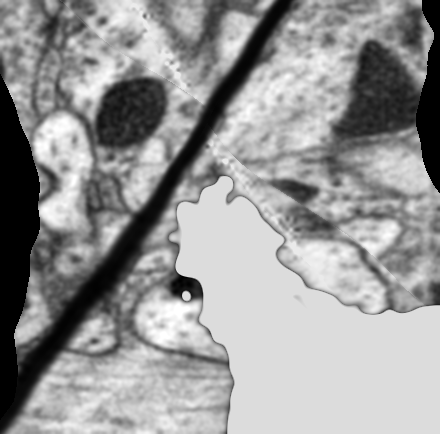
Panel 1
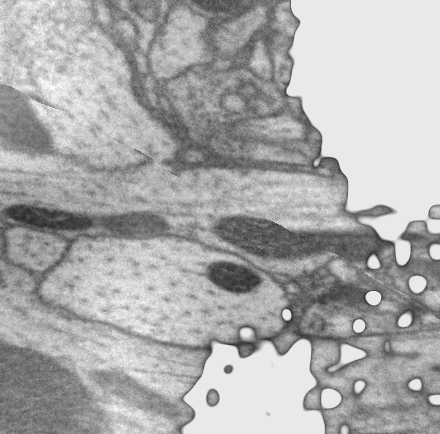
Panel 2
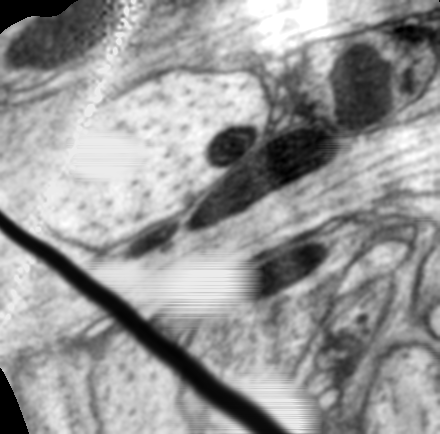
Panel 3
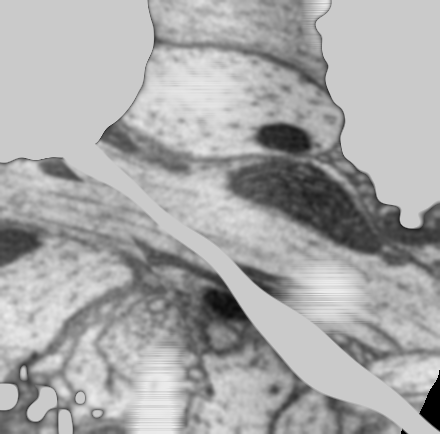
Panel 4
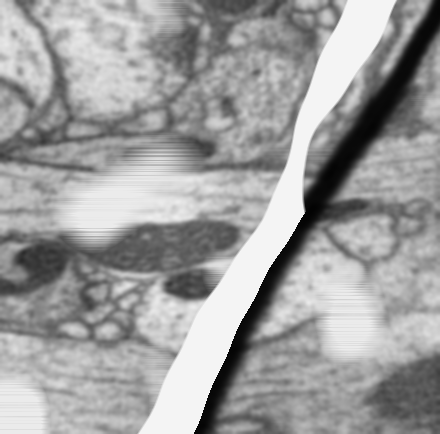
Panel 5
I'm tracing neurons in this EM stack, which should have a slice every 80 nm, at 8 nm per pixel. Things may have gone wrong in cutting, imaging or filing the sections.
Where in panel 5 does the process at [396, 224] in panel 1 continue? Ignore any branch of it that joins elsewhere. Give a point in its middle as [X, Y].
[365, 236]

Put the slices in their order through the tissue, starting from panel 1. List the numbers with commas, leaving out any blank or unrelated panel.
1, 2, 4, 5, 3

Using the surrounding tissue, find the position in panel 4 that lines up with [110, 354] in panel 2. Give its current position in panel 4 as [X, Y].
[199, 18]

